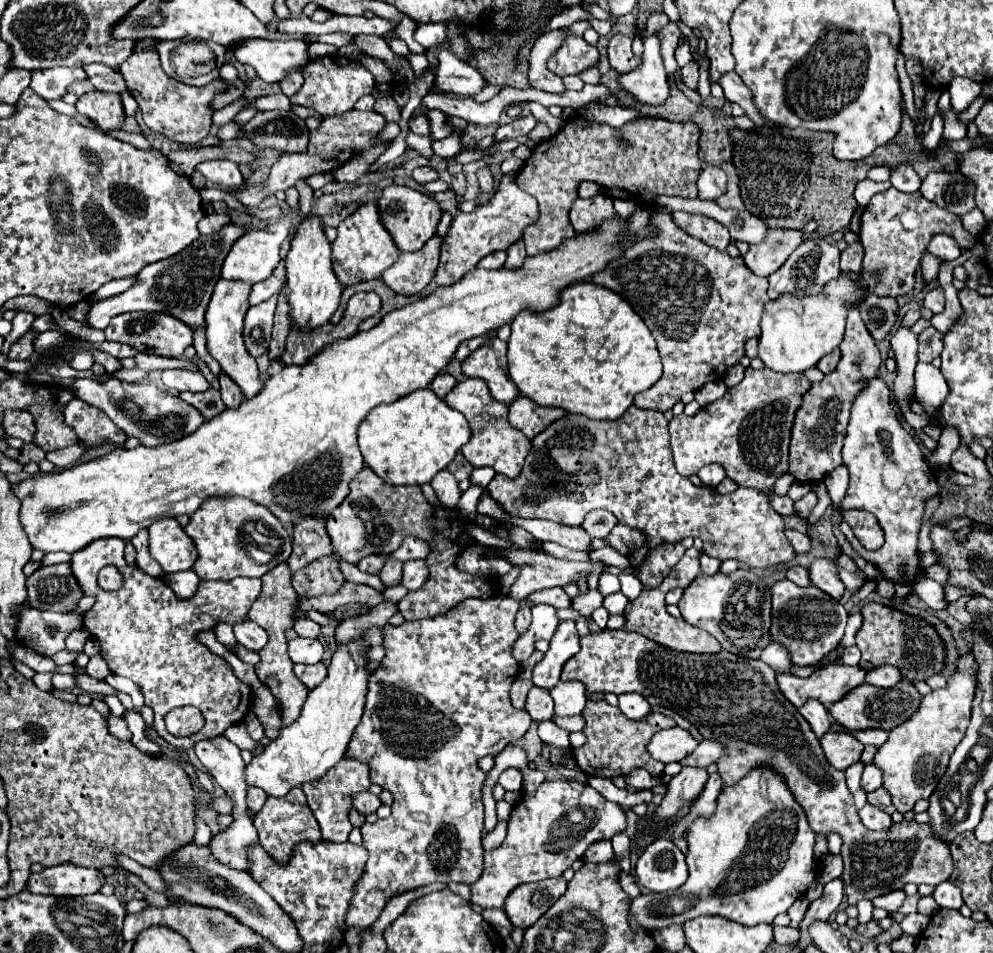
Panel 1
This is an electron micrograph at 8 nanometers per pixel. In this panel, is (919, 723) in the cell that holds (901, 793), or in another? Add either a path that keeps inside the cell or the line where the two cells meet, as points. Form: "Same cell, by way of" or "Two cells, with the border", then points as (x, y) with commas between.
Same cell, by way of (908, 758)

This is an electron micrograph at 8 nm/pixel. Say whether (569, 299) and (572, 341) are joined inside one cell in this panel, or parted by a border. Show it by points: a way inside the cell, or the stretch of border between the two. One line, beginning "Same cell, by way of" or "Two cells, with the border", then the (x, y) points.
Same cell, by way of (564, 341)

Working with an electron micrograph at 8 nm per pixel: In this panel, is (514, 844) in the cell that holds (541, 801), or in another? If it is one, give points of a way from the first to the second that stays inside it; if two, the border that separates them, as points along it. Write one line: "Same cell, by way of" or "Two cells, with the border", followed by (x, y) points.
Same cell, by way of (527, 833)

